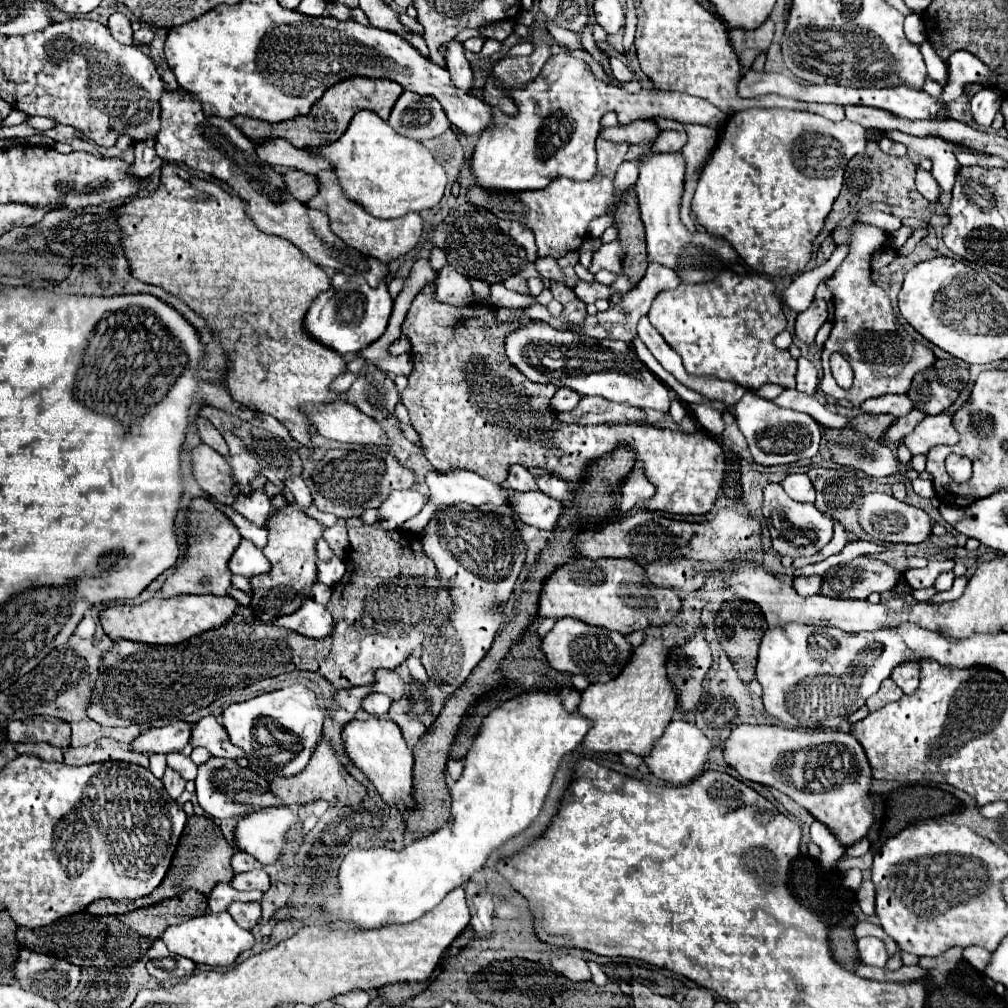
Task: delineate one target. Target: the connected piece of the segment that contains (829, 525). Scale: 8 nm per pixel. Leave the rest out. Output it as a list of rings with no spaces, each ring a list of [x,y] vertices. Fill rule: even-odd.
[[[769,483],[763,489],[763,515],[767,529],[771,533],[773,549],[785,557],[789,555],[791,559],[795,557],[811,557],[819,553],[833,537],[833,519],[817,511],[813,503],[799,503],[793,501],[779,483]]]

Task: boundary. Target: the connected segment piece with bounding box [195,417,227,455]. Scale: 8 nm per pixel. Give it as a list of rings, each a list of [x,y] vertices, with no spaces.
[[[197,417],[197,419],[195,419],[195,427],[197,427],[197,435],[201,437],[203,443],[207,443],[209,447],[213,447],[213,449],[215,449],[217,453],[221,453],[221,455],[227,455],[227,445],[225,445],[221,433],[219,433],[207,419]]]

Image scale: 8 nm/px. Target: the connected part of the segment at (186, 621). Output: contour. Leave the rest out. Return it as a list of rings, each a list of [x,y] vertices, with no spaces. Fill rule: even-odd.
[[[179,595],[173,599],[149,599],[141,605],[117,605],[111,609],[103,609],[99,613],[103,631],[113,639],[129,639],[137,643],[149,643],[149,645],[177,645],[181,641],[187,641],[189,637],[195,637],[199,633],[205,633],[209,629],[219,627],[221,623],[227,623],[239,603],[225,595]]]

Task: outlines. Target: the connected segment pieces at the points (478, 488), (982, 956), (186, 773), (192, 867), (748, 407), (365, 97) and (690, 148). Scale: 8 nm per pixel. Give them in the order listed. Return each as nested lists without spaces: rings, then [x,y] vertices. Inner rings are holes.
[[[455,469],[453,473],[429,471],[425,475],[425,481],[431,489],[429,505],[422,509],[417,517],[408,519],[404,523],[403,529],[407,532],[419,533],[427,525],[431,515],[441,507],[463,507],[463,509],[477,509],[477,511],[483,511],[483,513],[497,513],[497,515],[509,515],[511,513],[511,509],[507,505],[507,491],[499,483],[493,483],[493,481],[489,481],[489,479],[485,479],[477,473],[471,473],[471,471],[465,471],[465,469]]]
[[[965,947],[963,949],[963,961],[967,961],[969,965],[973,965],[979,971],[985,969],[989,957],[991,957],[991,953],[987,949],[981,949],[981,947]]]
[[[177,751],[167,753],[167,765],[169,765],[171,769],[175,769],[177,773],[181,773],[181,777],[183,777],[185,781],[195,781],[197,765],[195,765],[189,757],[185,757],[183,753],[177,753]]]
[[[189,817],[185,829],[183,829],[183,835],[181,835],[181,841],[177,845],[177,851],[173,855],[173,861],[171,861],[171,867],[169,867],[169,873],[165,875],[165,881],[161,881],[161,885],[147,897],[143,899],[135,899],[135,901],[113,901],[113,899],[99,899],[99,901],[93,901],[89,907],[87,907],[87,913],[91,915],[109,915],[109,913],[129,913],[137,907],[147,907],[147,905],[153,905],[153,903],[159,903],[163,899],[169,899],[169,897],[175,897],[187,889],[193,889],[193,891],[199,891],[203,895],[209,895],[211,889],[217,885],[217,883],[229,883],[233,879],[233,869],[231,869],[231,855],[233,855],[233,847],[225,841],[225,837],[221,835],[221,829],[209,819],[209,817]]]
[[[751,391],[735,405],[737,425],[747,439],[751,457],[757,465],[771,467],[771,465],[793,465],[801,459],[811,459],[821,441],[821,429],[813,417],[807,413],[799,413],[793,409],[785,409],[775,405],[773,401],[765,401]]]
[[[349,77],[349,79],[339,81],[337,85],[333,85],[329,91],[325,91],[325,95],[319,101],[313,103],[313,107],[311,107],[311,111],[307,115],[289,119],[289,121],[283,121],[283,123],[267,123],[267,121],[259,121],[259,119],[251,119],[251,117],[233,117],[233,125],[239,131],[243,131],[255,143],[257,141],[265,141],[269,137],[283,137],[293,147],[299,147],[299,149],[319,147],[323,143],[337,141],[347,131],[351,117],[361,109],[371,109],[381,119],[387,119],[401,93],[403,93],[403,87],[399,83],[395,83],[395,81],[389,81],[389,79]]]
[[[685,123],[685,131],[689,135],[689,141],[681,151],[685,157],[685,163],[687,163],[685,195],[683,195],[683,203],[681,203],[681,221],[689,231],[697,231],[695,223],[691,221],[691,215],[689,215],[689,205],[691,205],[691,197],[693,197],[697,179],[699,179],[699,169],[705,163],[707,155],[716,146],[718,133],[705,125],[689,125],[689,123]]]

